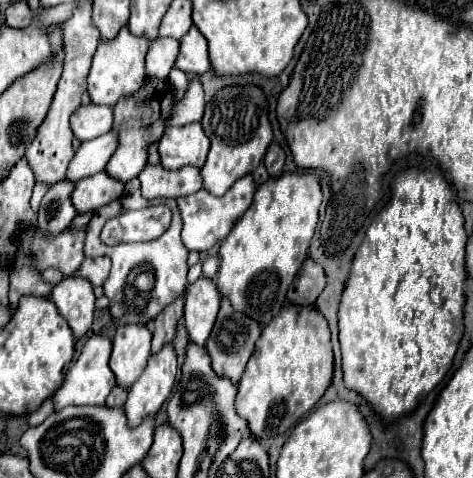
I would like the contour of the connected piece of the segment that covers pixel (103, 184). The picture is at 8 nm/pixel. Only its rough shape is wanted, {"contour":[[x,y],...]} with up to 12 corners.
{"contour":[[107,172],[75,184],[77,212],[93,212],[117,196],[125,184]]}

